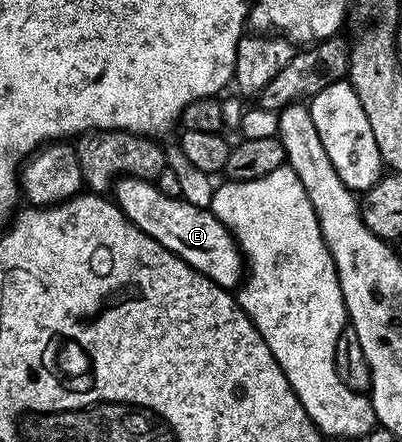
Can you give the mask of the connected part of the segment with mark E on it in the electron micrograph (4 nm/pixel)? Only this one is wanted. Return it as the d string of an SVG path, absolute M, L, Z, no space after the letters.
M128 176L120 179L116 183L115 201L119 209L131 219L140 230L147 236L151 236L163 248L167 248L175 256L179 256L191 268L198 270L203 276L207 276L215 284L226 288L233 288L242 281L243 278L243 255L240 246L237 245L231 231L217 219L213 211L204 207L196 206L185 201L184 197L172 198L164 195L152 181L143 178L130 178Z

